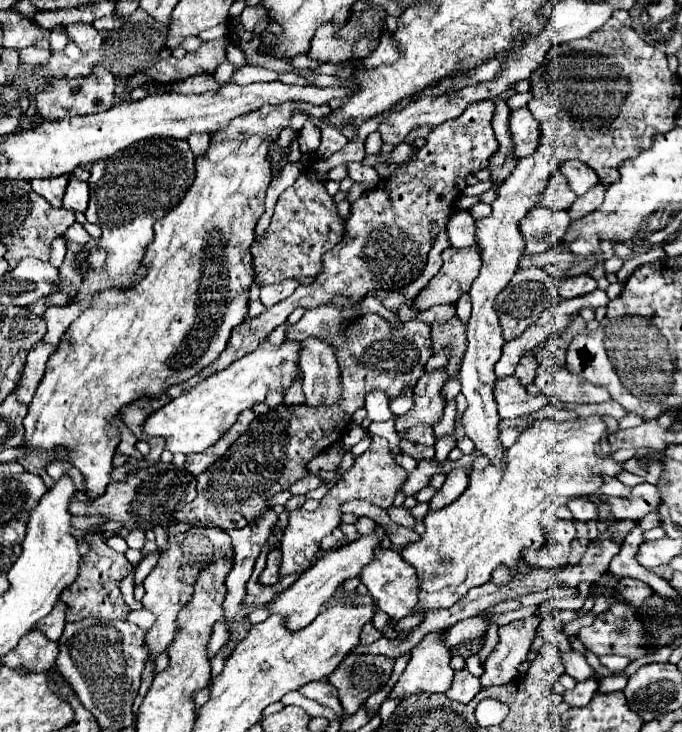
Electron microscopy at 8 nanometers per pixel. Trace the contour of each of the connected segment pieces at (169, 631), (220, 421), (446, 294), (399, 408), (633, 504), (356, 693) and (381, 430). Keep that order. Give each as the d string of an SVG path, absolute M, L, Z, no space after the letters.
M192 528L184 534L176 534L168 538L166 548L160 550L158 564L144 580L146 594L142 598L142 606L148 608L156 618L152 630L144 638L148 650L152 652L150 658L156 658L172 644L176 634L176 616L182 610L182 606L186 606L188 600L192 598L192 584L200 574L202 566L208 566L210 562L222 556L228 556L228 558L232 556L232 542L230 542L230 536L220 528Z
M264 340L254 352L198 382L192 390L156 410L156 414L150 414L150 418L144 420L142 430L150 438L164 438L166 450L170 450L172 454L202 452L210 448L236 422L242 410L252 408L256 402L262 402L270 390L286 392L300 372L298 356L300 342L284 342L276 348L268 340Z
M448 248L442 254L444 264L440 272L428 282L428 286L416 296L412 310L416 314L438 306L438 304L456 304L458 298L470 290L478 268L482 266L480 248Z
M404 390L398 398L390 400L388 406L390 406L390 410L392 410L394 416L400 416L400 414L406 414L406 412L412 408L412 402L414 402L412 392L410 392L410 390Z
M644 482L632 488L632 492L624 498L614 498L606 494L592 494L588 496L590 502L594 504L606 504L610 510L610 518L624 520L624 518L634 518L640 520L650 512L656 512L660 508L660 498L658 498L658 488Z
M350 652L342 664L328 676L328 682L338 688L344 714L354 714L364 700L386 686L394 660L388 656L354 654Z
M388 420L388 422L372 422L372 426L368 428L368 432L386 438L390 442L390 448L392 448L394 456L400 454L400 448L398 448L400 438L398 438L398 432L394 430L394 420Z

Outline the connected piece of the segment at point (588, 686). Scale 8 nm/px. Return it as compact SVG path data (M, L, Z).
M592 674L592 678L588 678L588 682L578 682L572 690L566 690L564 702L570 706L586 706L596 690L598 690L598 676Z

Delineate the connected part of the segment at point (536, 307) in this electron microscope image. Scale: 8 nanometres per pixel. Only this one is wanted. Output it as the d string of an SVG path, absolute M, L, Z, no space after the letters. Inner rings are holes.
M520 268L510 280L510 286L506 286L506 290L502 290L496 300L504 340L508 342L518 338L530 324L534 324L542 316L544 310L558 302L558 282L550 278L542 268Z

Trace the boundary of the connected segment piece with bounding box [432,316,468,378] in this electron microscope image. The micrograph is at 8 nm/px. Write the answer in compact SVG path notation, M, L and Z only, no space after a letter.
M450 318L448 322L434 322L432 324L432 344L434 352L440 352L442 348L452 348L450 364L446 366L446 372L450 378L454 378L460 370L460 362L464 358L468 340L466 340L466 326L460 318Z

